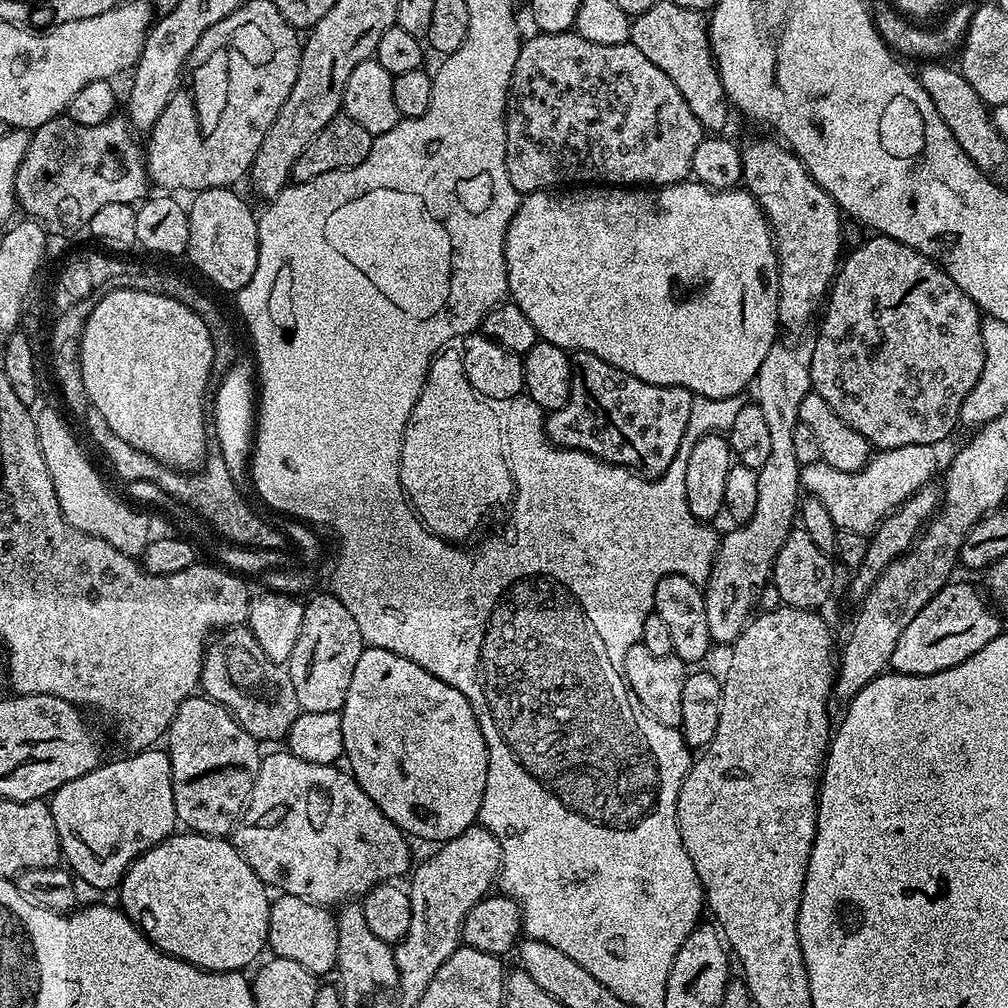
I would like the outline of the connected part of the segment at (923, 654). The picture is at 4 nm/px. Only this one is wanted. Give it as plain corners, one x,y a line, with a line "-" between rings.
951,581
902,630
902,635
894,646
891,671
929,676
950,670
966,662
966,658
978,654
986,642
1000,635
1002,625
999,618
1001,619
982,592
980,594
966,582

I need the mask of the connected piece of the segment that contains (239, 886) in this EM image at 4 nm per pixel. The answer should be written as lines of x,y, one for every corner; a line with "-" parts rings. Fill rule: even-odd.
191,830
185,831
183,834
185,836
173,834
162,843
155,844
150,850
141,852
140,857
130,867
124,869
124,879
118,885
118,891
120,891
119,907
131,918
132,923
139,928
141,934
153,946
159,948
161,952
168,956
193,964
195,968
202,968
205,972
239,972
247,969
247,964
253,963
252,965
255,965
257,963
256,955
262,950
265,951
268,942
268,923
270,922
270,910
272,909
269,889
258,878
258,874
254,874
254,870
250,870
250,866
242,858
242,854
231,839
219,836
201,836
199,832

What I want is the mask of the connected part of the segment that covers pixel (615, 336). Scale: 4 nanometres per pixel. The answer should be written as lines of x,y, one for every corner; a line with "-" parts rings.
685,182
682,184
666,184
663,186
576,186
571,190
541,190
539,192
529,192
521,199
520,208
514,214
514,218
508,227
506,234
506,246
504,247
506,254
506,268
508,270
508,290
510,293
511,303
516,304
522,314
526,314
526,318
530,318
530,322
534,322
534,330
537,337
546,342
550,342
554,346
567,350
569,353
589,352
598,358
602,358
606,362
610,362
610,366
618,366
622,370
626,370
630,374
634,374
634,378
642,378
642,382
650,382
658,386
682,386
687,388
693,396
705,396
706,398
730,398
731,396
741,395
745,390
744,387
751,385
758,374
758,366
762,366
762,358
766,358
766,354
770,354
773,344
777,343
778,329
780,328
780,319
778,318
778,286
780,285
780,263
776,257
776,245
772,235
772,226
768,223
768,219
764,217
764,211
758,206
758,202
743,187
726,188
717,190
708,188
705,184
699,182

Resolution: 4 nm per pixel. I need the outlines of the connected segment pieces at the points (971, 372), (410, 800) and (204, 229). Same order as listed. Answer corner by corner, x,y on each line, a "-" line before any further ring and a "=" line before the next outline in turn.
879,234
871,237
865,244
860,244
852,253
843,257
842,263
836,273
836,279
832,281
832,287
826,297
826,307
819,321
820,333
812,344
812,361
810,362
810,378
812,379
812,391
822,394
823,400
828,403
830,410
846,422
846,426
858,430
862,438
866,438
873,449
887,450
901,448
902,446
914,446
915,444
930,444
940,446
940,443
955,430
961,423
960,411
966,396
975,389
975,384
982,374
984,364
984,350
980,323
982,313
972,299
941,270
936,261
924,256
918,250
906,246
897,240
891,240
889,236
=
365,647
364,652
358,658
358,666
354,666
354,678
350,678
350,690
346,694
346,702
340,712
340,717
342,718
344,756
349,764
347,767
351,771
352,777
362,786
362,790
366,790
366,794
372,799
374,806
378,806
378,810
382,810
382,814
386,814
386,818
390,818
390,822
394,822
394,826
398,826
412,838
417,836
420,840
443,842
458,838
458,834
462,834
477,823
486,790
488,747
486,738
482,738
482,730
478,726
478,718
474,714
470,702
466,702
466,698
462,698
462,694
458,694
458,690
454,690
454,686
434,678
434,674
422,670
422,666
418,666
390,650
=
231,187
227,188
207,188
201,192
195,193
191,197
192,204
187,205
188,209
188,221
190,222
190,238
188,239
188,251
186,253
187,259
192,259
192,264
213,284
216,288
221,288
224,292
229,292
229,294
235,294
240,292
246,286
246,282
250,282
250,278
254,278
254,270
258,266
258,226
256,225
258,216
254,211
252,213
252,208
243,200
242,197
236,193

